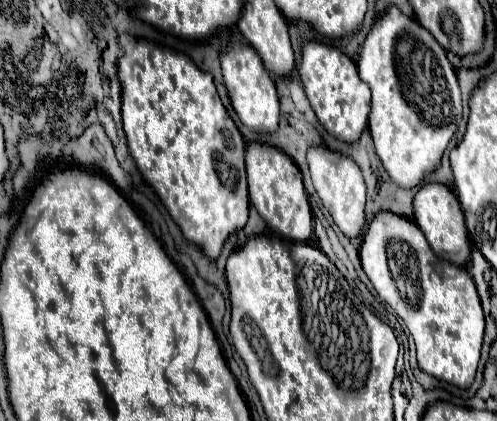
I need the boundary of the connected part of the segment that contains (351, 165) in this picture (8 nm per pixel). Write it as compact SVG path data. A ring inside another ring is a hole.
M323 145L311 147L307 151L307 163L309 163L311 179L313 179L313 185L315 185L315 191L321 199L321 203L325 205L329 215L333 217L335 225L353 241L361 233L361 227L365 225L367 187L365 187L365 179L361 175L359 165L351 157L341 155L337 151L331 151Z

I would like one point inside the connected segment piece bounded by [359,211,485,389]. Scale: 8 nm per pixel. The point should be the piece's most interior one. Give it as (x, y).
(437, 301)

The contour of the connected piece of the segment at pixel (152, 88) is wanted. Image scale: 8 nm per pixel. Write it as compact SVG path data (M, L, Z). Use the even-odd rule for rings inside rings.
M121 35L119 45L121 57L117 63L117 71L123 101L121 113L131 157L135 159L145 181L157 191L169 215L181 227L183 235L191 243L201 245L209 259L217 259L225 239L237 229L243 229L247 223L249 197L243 163L245 141L233 119L227 115L215 89L213 77L201 71L191 61L191 57L131 35Z

